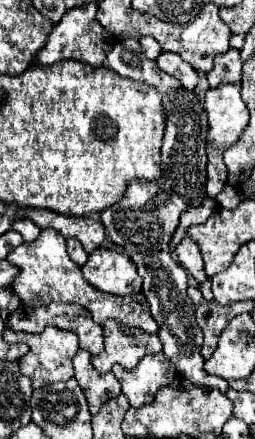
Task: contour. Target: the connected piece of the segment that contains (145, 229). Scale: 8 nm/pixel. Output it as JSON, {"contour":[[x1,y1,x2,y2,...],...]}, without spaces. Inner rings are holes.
{"contour":[[119,40,113,50,107,54,107,66,115,70,119,76,129,76,133,80,145,80,151,84,161,96,163,96,163,108,165,112,165,138,161,148,161,166,163,176,153,182,133,180,127,186,125,196,121,202,105,208,101,212,101,222,109,234,109,238,119,244,129,258,135,262,141,278,143,278,143,294,151,306,151,314,155,322,159,324,157,336,161,340,162,351,171,361,177,361,177,370,181,377,189,380,195,386,209,386,217,388,223,394,229,390,229,384,223,378,209,376,204,370,205,359,200,354,201,328,197,326,193,318,193,302,187,296,187,274,185,270,173,260,169,250,169,240,179,224,179,214,187,208,191,208,191,202,195,200,195,206,199,206,205,198,205,166,207,166,207,154,205,154,205,140,207,140,207,112,195,96,195,90,187,90,181,86,181,82,155,64,155,60,149,60,139,48,137,40],[177,338,193,340,193,348,181,348]]}

